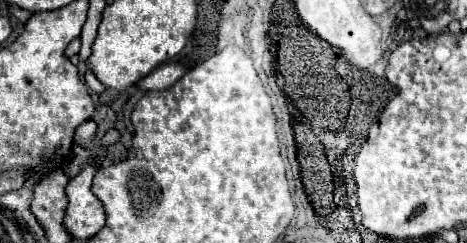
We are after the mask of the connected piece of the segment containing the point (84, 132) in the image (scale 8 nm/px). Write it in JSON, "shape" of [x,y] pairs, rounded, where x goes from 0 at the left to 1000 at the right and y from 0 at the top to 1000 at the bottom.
{"shape":[[[188,494],[180,502],[176,519],[163,527],[163,560],[158,560],[158,593],[184,609],[201,568],[206,568],[206,535],[210,535],[210,510],[201,494]]]}

